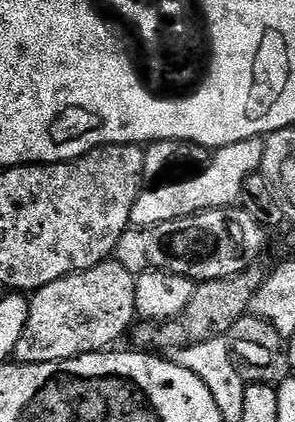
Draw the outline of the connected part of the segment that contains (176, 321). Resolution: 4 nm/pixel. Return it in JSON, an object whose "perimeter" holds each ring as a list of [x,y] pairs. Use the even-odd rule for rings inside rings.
{"perimeter":[[[255,264],[239,275],[227,275],[227,279],[200,282],[193,290],[191,303],[187,303],[187,307],[178,317],[160,323],[142,320],[134,324],[131,330],[131,338],[133,337],[134,343],[137,344],[134,346],[145,351],[168,351],[186,349],[195,343],[207,343],[207,339],[225,337],[231,331],[231,327],[235,327],[237,320],[249,313],[251,299],[267,276],[266,270],[263,271],[261,268],[260,264]]]}

